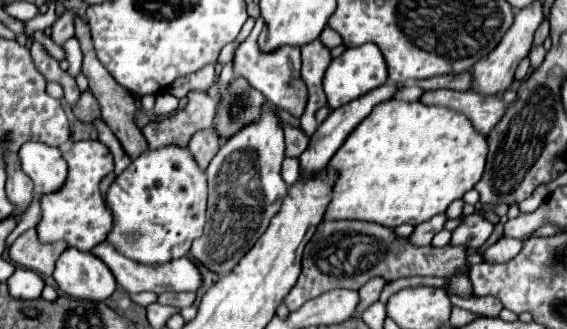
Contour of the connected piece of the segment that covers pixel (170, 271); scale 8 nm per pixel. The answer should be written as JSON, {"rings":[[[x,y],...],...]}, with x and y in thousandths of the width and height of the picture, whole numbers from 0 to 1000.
{"rings":[[[190,733],[169,745],[159,769],[169,775],[173,787],[180,787],[190,805],[198,836],[212,860],[212,872],[226,891],[268,884],[268,891],[282,897],[282,891],[293,891],[293,884],[346,884],[353,872],[353,830],[346,818],[346,805],[339,799],[339,787],[332,787],[332,781],[303,787],[303,799],[286,799],[286,805],[250,805],[250,799],[240,799],[236,787],[226,787],[226,781],[212,775]]]}

